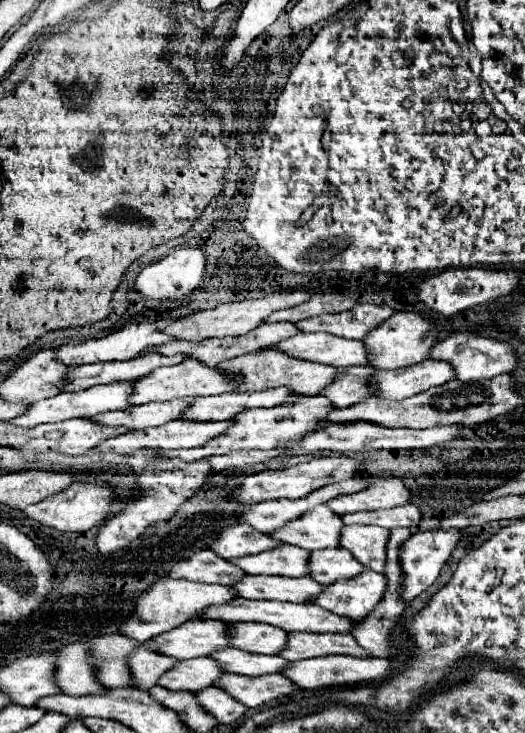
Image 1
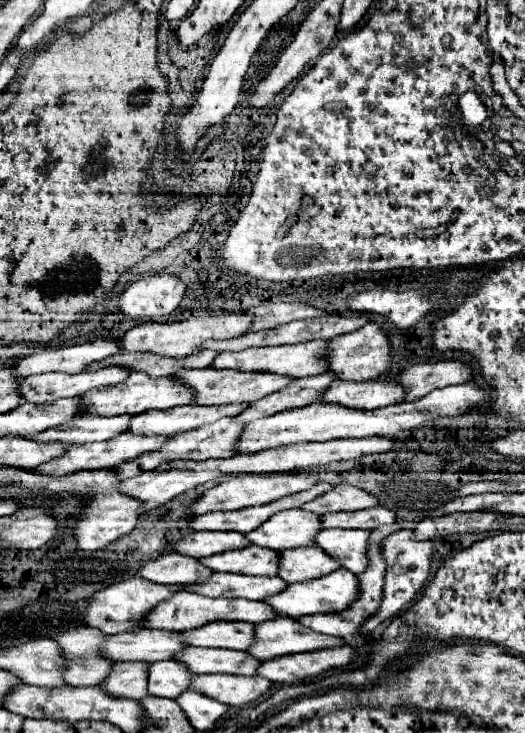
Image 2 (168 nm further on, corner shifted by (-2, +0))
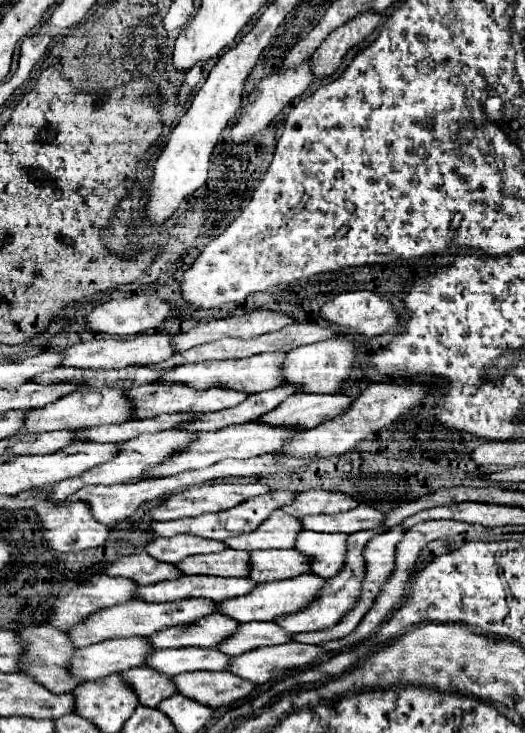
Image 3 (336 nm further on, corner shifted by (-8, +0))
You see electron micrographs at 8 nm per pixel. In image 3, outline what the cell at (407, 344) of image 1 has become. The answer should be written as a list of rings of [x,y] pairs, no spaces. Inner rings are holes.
[[[338,336],[324,342],[300,346],[296,350],[290,350],[282,362],[282,384],[298,386],[302,392],[312,394],[334,394],[342,388],[344,380],[350,374],[354,362],[354,346],[352,336]]]

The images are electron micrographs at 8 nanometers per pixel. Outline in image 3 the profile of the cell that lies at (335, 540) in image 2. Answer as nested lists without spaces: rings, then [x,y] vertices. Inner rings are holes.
[[[302,530],[294,548],[310,560],[310,572],[322,578],[336,576],[344,566],[346,534],[324,534]]]

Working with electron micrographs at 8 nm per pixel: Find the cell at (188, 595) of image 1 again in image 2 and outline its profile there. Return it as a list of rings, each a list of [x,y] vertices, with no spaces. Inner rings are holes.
[[[130,578],[124,582],[118,582],[114,586],[104,588],[102,592],[94,594],[92,604],[86,608],[86,624],[102,630],[104,634],[122,634],[122,632],[134,632],[144,628],[142,618],[158,606],[158,602],[164,602],[176,592],[186,592],[184,584],[174,584],[174,586],[162,586],[156,582],[148,582],[144,578]]]

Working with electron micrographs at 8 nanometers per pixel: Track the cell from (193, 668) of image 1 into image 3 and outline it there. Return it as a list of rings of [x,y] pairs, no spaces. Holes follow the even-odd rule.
[[[148,666],[132,668],[132,670],[124,672],[122,676],[124,676],[124,682],[128,682],[128,686],[134,690],[138,704],[148,706],[148,708],[156,708],[160,700],[164,700],[176,692],[176,688],[172,686],[168,676],[162,676]]]

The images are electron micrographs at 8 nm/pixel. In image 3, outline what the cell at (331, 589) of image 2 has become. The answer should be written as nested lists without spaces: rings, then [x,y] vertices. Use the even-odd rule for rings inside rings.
[[[300,574],[296,578],[288,578],[284,582],[270,582],[270,584],[260,584],[256,590],[244,594],[244,596],[236,596],[224,602],[218,602],[218,614],[224,614],[236,622],[252,622],[252,620],[274,620],[276,616],[286,616],[286,614],[294,614],[298,610],[302,610],[308,602],[312,602],[316,598],[316,594],[326,586],[326,578],[318,578],[314,574]]]

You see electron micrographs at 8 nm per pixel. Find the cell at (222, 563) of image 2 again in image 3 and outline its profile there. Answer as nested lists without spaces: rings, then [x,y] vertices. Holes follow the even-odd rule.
[[[222,550],[216,554],[204,556],[188,556],[174,564],[182,574],[208,574],[208,576],[222,576],[222,578],[240,578],[248,576],[250,570],[250,556],[244,550]]]

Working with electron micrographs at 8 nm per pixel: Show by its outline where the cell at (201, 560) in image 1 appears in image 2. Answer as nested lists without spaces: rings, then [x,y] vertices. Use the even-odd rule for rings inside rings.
[[[164,554],[156,560],[146,562],[138,574],[158,584],[202,584],[214,574],[200,560],[182,554]]]

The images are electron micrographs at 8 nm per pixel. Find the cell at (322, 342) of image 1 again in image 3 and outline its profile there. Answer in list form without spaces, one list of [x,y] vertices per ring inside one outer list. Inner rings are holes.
[[[256,354],[254,358],[244,360],[214,360],[214,362],[200,362],[200,364],[184,364],[160,374],[154,382],[164,384],[182,384],[192,386],[196,390],[208,390],[212,386],[224,386],[230,390],[240,390],[246,394],[258,394],[270,388],[280,386],[280,364],[286,354]]]

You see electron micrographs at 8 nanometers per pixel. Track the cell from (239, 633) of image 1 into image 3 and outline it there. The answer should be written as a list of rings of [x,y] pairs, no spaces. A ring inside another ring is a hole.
[[[208,614],[198,618],[188,626],[172,626],[168,630],[160,630],[146,640],[152,642],[152,648],[182,648],[182,646],[202,646],[212,648],[228,638],[238,628],[238,622],[222,616],[222,614]]]

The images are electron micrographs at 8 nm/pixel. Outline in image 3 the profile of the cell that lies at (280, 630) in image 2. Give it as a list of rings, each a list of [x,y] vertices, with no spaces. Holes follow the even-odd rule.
[[[248,622],[248,624],[240,624],[240,630],[236,630],[232,638],[220,642],[220,646],[216,648],[228,656],[240,656],[248,650],[256,650],[262,646],[290,642],[290,638],[292,634],[288,634],[274,622]]]

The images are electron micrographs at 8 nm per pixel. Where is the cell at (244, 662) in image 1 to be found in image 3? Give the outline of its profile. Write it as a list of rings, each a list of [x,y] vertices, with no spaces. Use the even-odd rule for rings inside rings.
[[[184,648],[184,650],[152,650],[144,666],[150,666],[164,676],[176,676],[182,672],[196,672],[196,670],[226,670],[228,662],[230,658],[216,648],[212,650]]]

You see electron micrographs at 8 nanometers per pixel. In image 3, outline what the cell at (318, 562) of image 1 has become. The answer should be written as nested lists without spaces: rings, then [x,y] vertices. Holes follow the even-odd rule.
[[[294,548],[290,550],[254,550],[250,554],[252,554],[252,574],[248,574],[248,578],[258,584],[294,578],[310,570],[306,558],[298,554]]]

